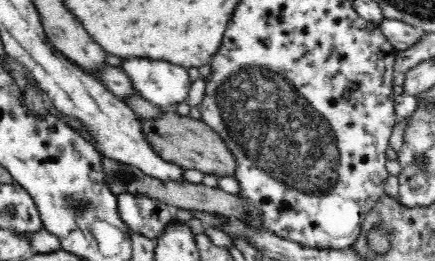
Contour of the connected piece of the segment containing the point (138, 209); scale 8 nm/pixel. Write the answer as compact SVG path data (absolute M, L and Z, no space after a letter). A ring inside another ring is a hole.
M121 194L117 198L118 218L128 227L128 230L145 236L150 240L158 238L162 228L170 222L173 209L156 200L146 198L142 195Z

